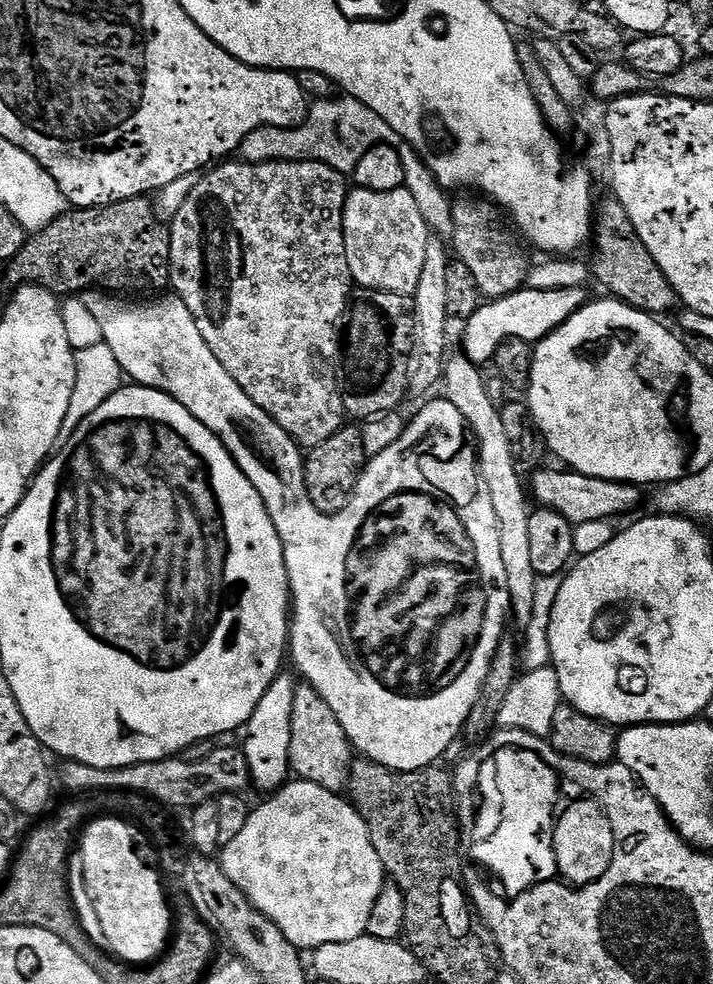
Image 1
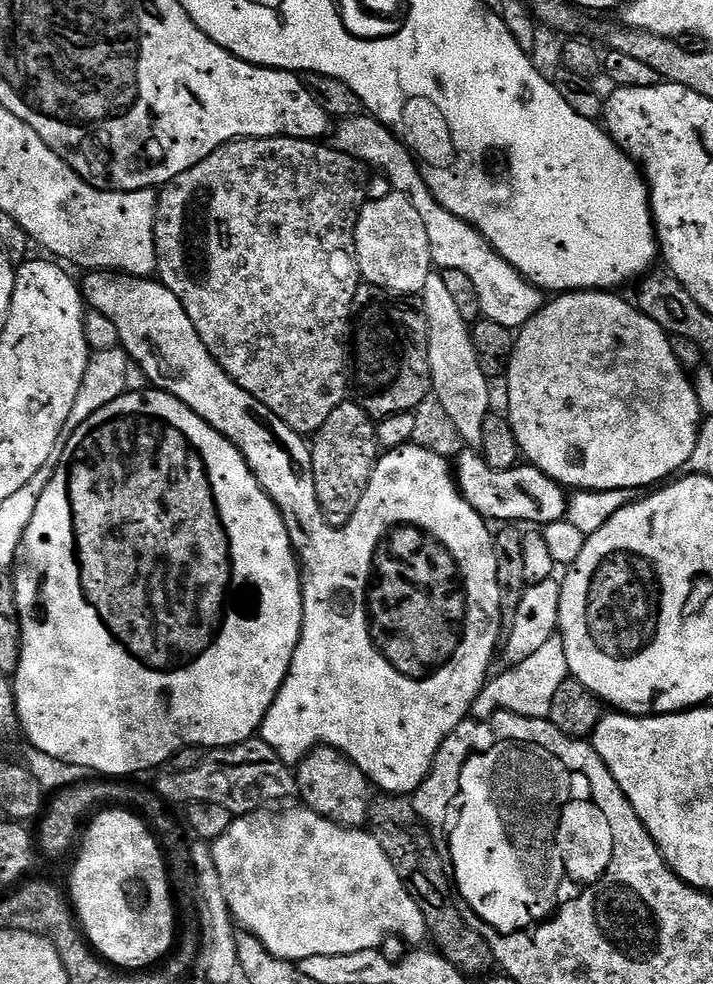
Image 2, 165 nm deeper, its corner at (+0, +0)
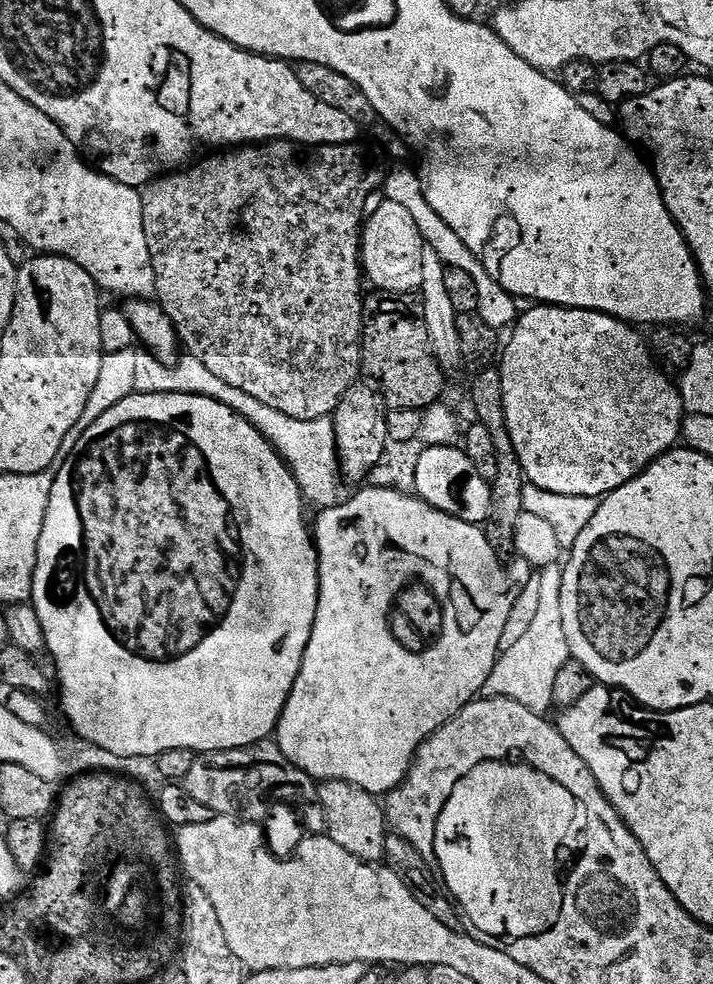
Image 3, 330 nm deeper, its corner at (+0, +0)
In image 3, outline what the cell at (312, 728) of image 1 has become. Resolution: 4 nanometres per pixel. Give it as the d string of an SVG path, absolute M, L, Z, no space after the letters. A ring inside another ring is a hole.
M337 780L323 781L319 789L329 838L338 842L346 854L354 854L354 858L367 864L379 865L385 859L386 838L390 834L383 803L361 788L353 788L352 785Z

